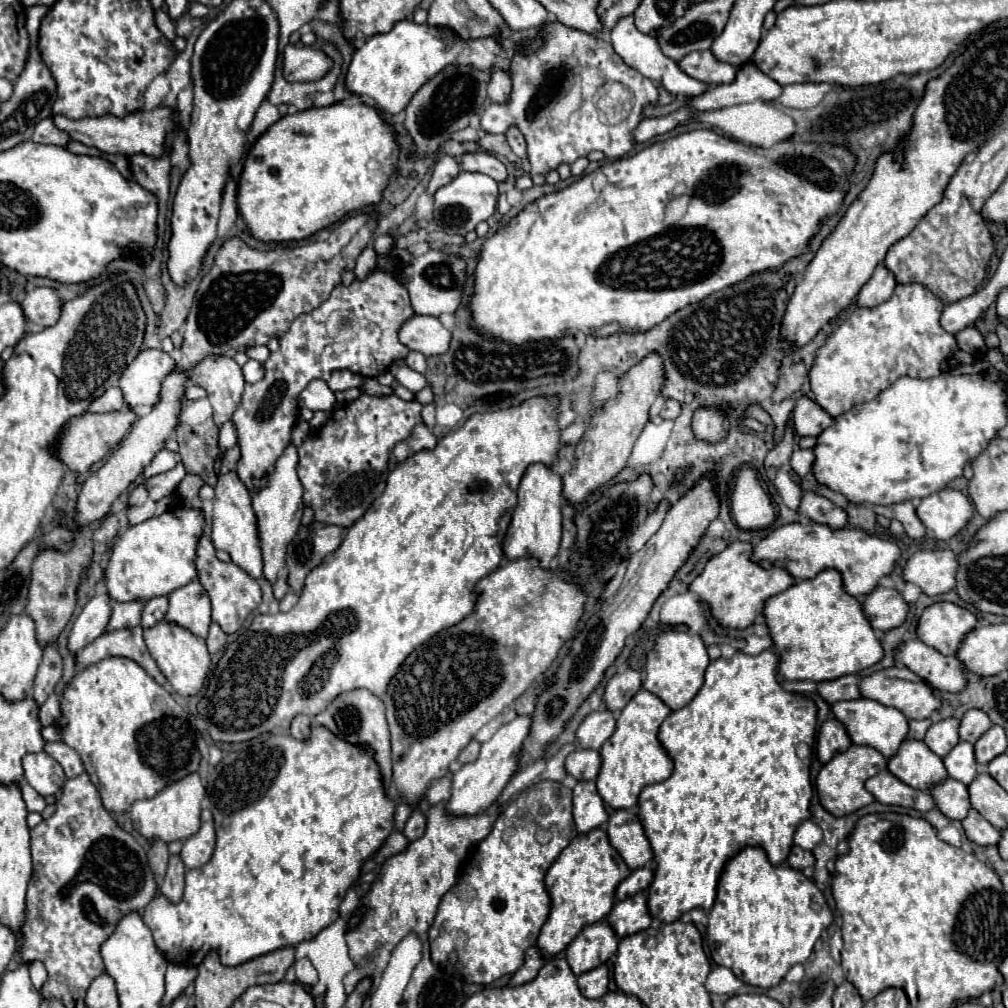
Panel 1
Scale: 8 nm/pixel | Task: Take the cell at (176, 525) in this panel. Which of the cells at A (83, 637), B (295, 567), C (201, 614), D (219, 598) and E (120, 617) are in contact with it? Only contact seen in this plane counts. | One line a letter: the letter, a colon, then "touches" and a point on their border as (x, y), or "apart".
A: touches (108, 594)
B: apart
C: touches (181, 585)
D: touches (196, 555)
E: touches (130, 600)

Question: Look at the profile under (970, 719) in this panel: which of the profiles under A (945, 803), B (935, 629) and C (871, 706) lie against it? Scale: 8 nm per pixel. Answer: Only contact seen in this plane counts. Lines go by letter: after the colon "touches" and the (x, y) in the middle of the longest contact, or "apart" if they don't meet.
A: apart
B: apart
C: apart

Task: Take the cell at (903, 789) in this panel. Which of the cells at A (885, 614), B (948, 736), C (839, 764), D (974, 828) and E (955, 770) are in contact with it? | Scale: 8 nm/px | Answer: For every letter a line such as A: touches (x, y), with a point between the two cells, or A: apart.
A: apart
B: apart
C: touches (868, 779)
D: apart
E: apart

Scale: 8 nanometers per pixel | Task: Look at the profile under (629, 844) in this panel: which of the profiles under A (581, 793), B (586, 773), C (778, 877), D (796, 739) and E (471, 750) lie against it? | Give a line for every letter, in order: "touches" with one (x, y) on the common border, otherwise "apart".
A: touches (607, 819)
B: apart
C: apart
D: touches (645, 834)
E: apart

